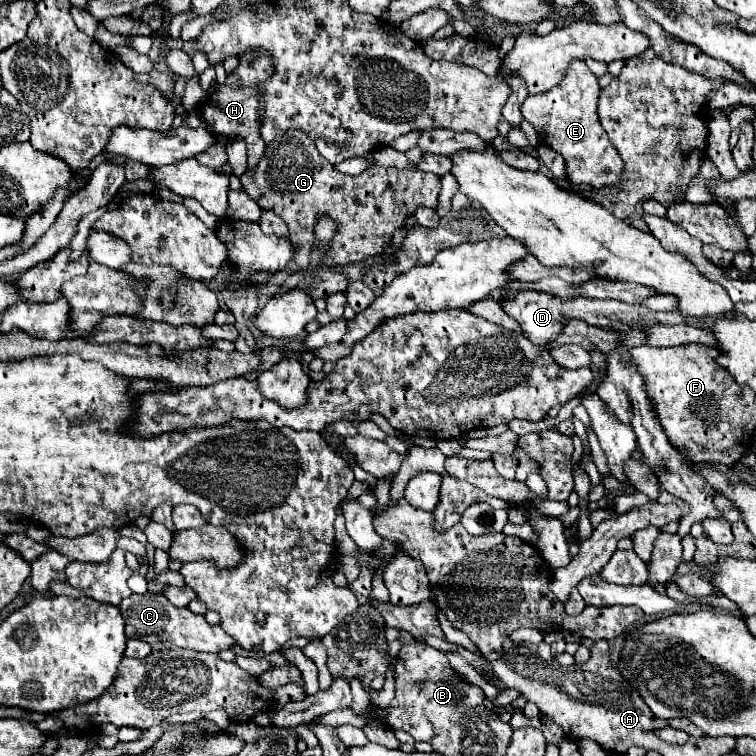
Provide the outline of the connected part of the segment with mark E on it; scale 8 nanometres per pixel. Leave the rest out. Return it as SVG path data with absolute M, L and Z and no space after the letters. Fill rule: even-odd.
M573 61L557 87L541 95L527 97L521 105L523 119L535 127L541 141L563 155L567 163L567 181L571 185L593 187L597 191L607 185L615 185L623 173L623 161L597 117L599 93L601 87L597 77L583 61Z

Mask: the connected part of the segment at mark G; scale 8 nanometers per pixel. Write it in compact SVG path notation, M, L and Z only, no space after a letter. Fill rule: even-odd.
M287 131L269 143L261 163L247 169L241 175L241 183L243 191L249 193L261 209L273 211L287 223L289 237L297 247L295 263L301 269L309 267L309 251L315 239L313 233L317 217L329 215L339 223L339 231L323 261L331 267L341 267L383 253L385 243L393 237L393 231L405 225L405 219L415 213L417 205L431 209L437 207L437 195L441 189L437 175L415 167L371 167L355 177L343 175L317 153L313 141L303 131Z

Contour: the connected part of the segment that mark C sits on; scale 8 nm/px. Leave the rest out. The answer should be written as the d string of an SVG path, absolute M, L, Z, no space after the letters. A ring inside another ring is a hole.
M143 593L143 595L131 595L123 599L121 613L125 619L125 633L127 637L143 639L153 645L153 649L167 649L167 647L185 647L205 653L219 653L223 649L231 649L237 645L233 637L229 637L219 625L209 625L205 617L191 613L187 607L173 607L163 595L155 593Z

